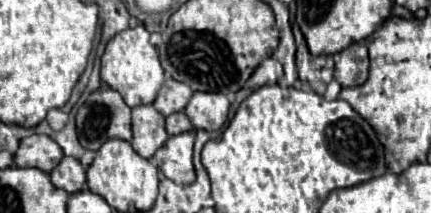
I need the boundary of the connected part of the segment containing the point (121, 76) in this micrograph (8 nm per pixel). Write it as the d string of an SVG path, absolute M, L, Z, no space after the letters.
M139 23L133 29L125 29L117 33L105 47L105 53L101 57L101 79L115 91L125 97L125 103L129 107L153 103L165 77L163 67L159 63L157 49L149 43L149 31Z

